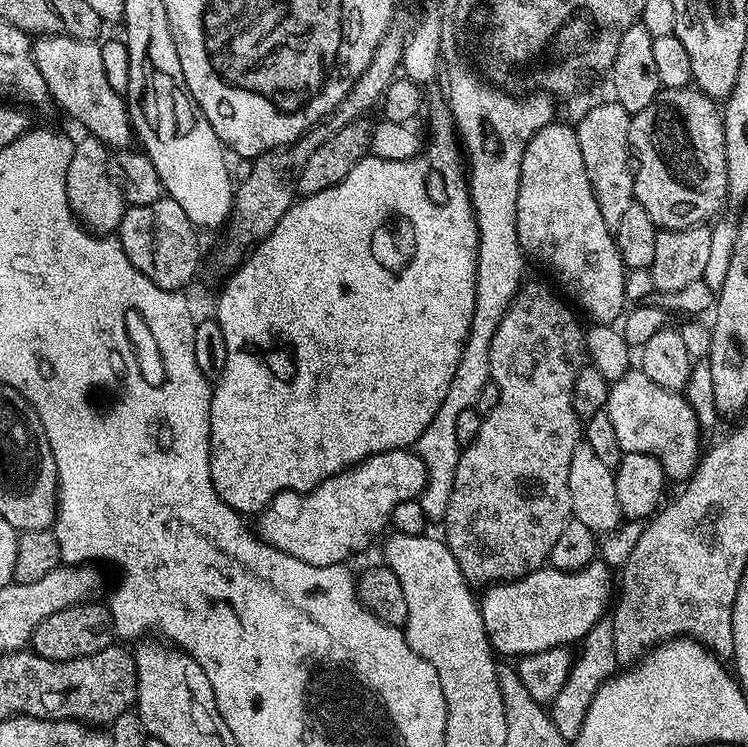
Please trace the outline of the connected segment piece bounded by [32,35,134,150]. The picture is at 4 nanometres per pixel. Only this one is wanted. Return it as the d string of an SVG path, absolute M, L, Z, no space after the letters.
M41 35L32 45L32 57L46 78L49 95L78 123L85 124L91 135L116 150L123 149L127 145L124 143L133 139L134 124L131 119L128 121L129 105L125 97L110 86L99 43L65 35Z

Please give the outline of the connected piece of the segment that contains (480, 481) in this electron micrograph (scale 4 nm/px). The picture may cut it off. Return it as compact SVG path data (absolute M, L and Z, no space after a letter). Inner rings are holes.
M525 283L519 294L512 300L512 305L506 310L502 322L498 322L498 330L494 330L494 338L490 342L488 361L492 367L491 381L497 384L500 397L498 404L481 419L478 438L474 438L474 442L467 445L460 453L460 461L454 474L454 490L450 490L450 502L442 521L442 527L444 527L442 539L447 544L450 554L454 554L454 562L458 562L464 579L472 586L477 586L476 584L489 586L500 581L522 579L524 575L545 567L554 542L558 542L558 537L562 535L562 529L565 528L566 522L573 519L570 486L567 485L567 479L570 475L570 462L574 450L582 442L582 421L574 410L572 391L574 390L574 378L586 364L586 349L584 347L586 332L583 327L580 329L575 314L571 312L573 309L563 299L561 300L544 284Z

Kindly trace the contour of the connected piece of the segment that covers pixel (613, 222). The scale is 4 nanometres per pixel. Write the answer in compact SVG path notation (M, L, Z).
M615 102L596 104L575 125L578 147L582 152L586 173L589 174L590 186L593 187L594 198L602 212L606 226L614 230L622 219L622 214L630 210L634 203L634 157L630 147L630 122L632 116Z

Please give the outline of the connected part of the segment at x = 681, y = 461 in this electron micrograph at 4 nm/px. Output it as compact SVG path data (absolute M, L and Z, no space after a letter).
M629 370L609 387L606 411L610 422L614 422L621 453L637 452L658 458L669 481L687 481L696 471L702 456L702 427L684 394L658 386L658 382L646 378L644 372Z

